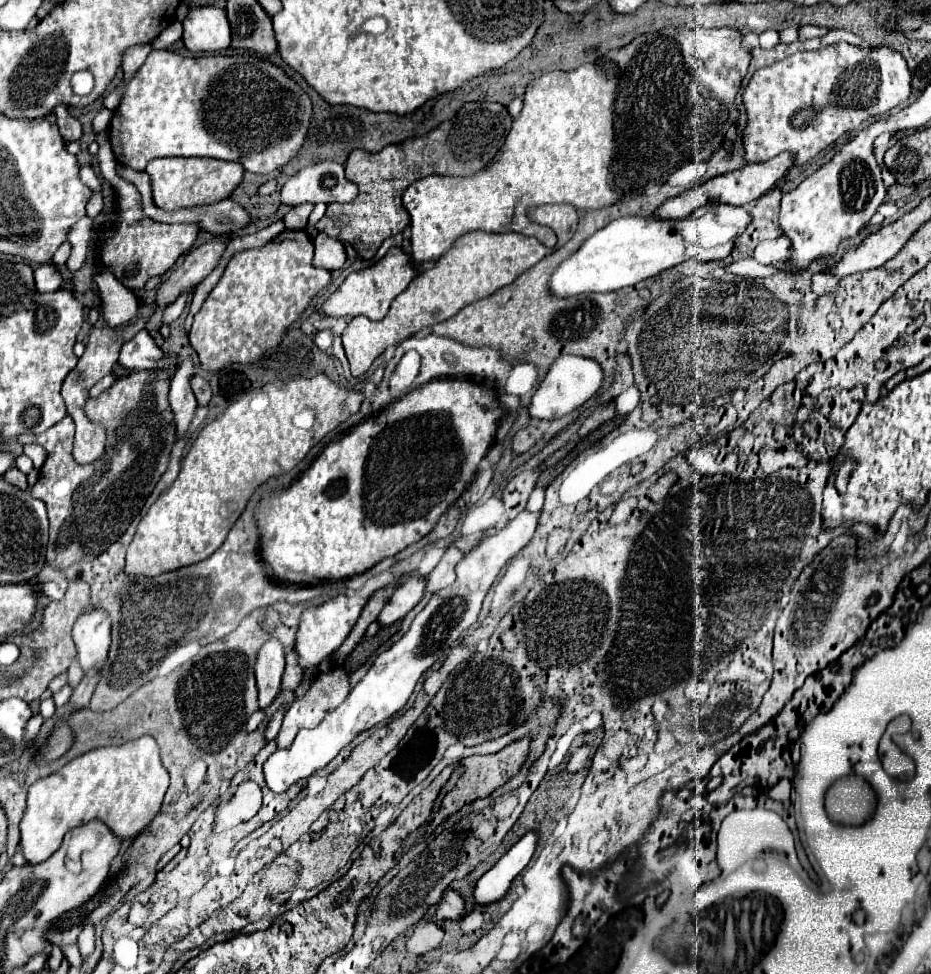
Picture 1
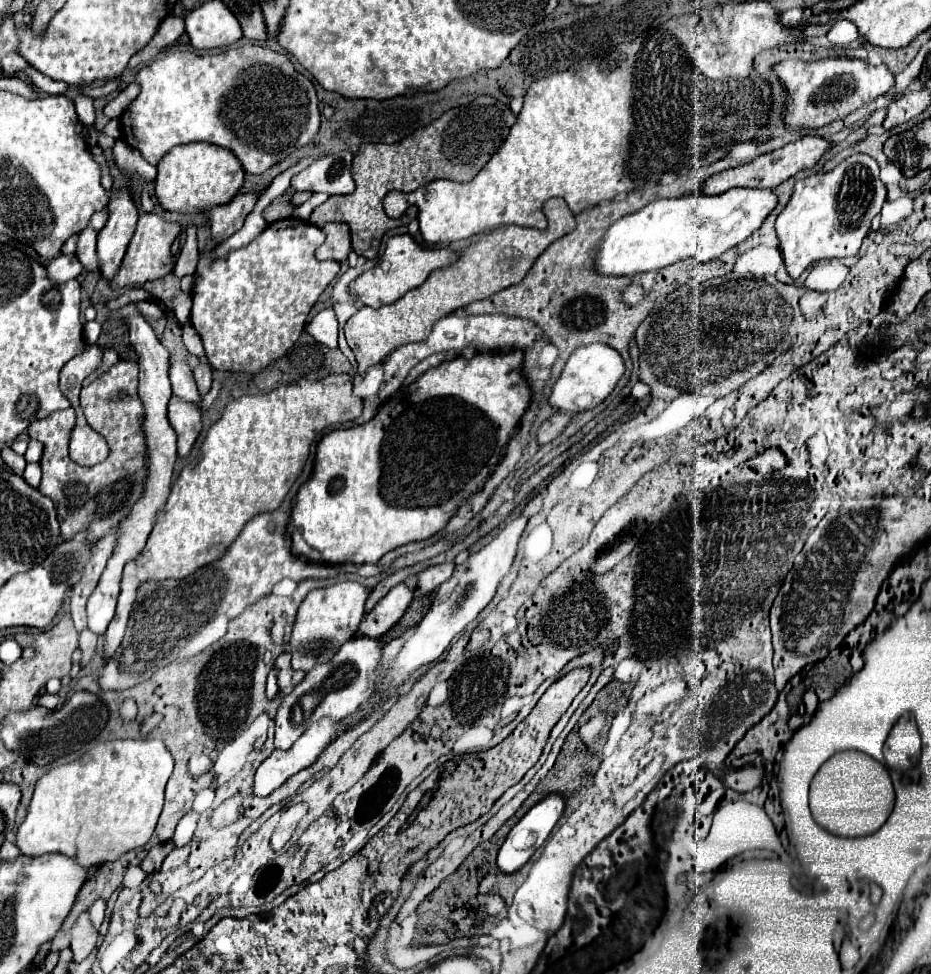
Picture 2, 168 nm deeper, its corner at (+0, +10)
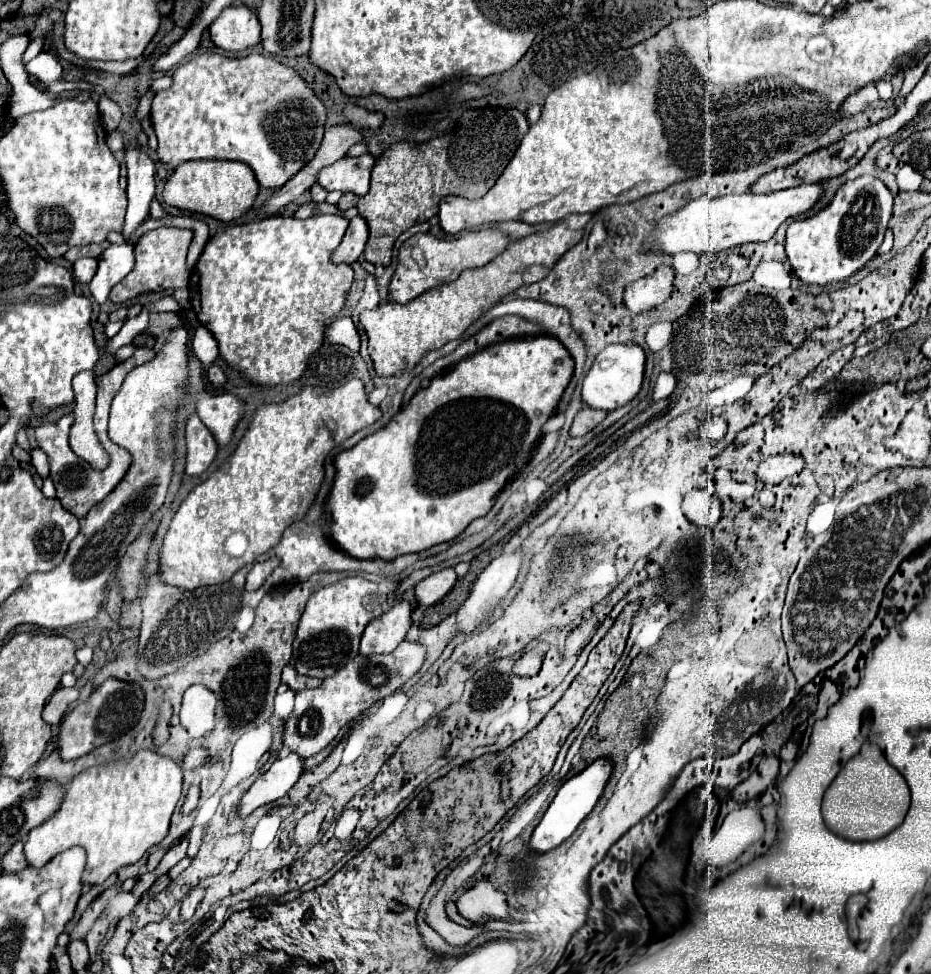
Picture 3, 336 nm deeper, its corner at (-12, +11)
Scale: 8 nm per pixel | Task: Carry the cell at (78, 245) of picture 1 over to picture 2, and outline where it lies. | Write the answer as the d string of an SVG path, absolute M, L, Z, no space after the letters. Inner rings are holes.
M89 225L85 231L79 233L79 239L77 239L77 259L81 261L81 265L89 271L97 271L97 251L95 251L95 245L97 245L97 231Z

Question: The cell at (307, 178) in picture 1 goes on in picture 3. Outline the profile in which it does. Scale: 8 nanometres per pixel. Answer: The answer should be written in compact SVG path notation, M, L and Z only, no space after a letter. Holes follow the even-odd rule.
M371 154L359 158L347 156L339 160L339 164L331 164L329 168L323 168L317 182L329 192L339 190L339 192L353 192L357 196L365 196L369 192L373 164L375 158Z

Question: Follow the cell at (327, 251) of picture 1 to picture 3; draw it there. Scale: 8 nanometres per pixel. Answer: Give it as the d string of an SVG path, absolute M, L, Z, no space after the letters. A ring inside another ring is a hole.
M355 216L351 220L349 228L347 228L343 242L339 244L339 248L331 256L333 264L353 264L353 262L357 262L359 256L363 254L365 244L367 244L367 236L369 236L367 222L361 216Z

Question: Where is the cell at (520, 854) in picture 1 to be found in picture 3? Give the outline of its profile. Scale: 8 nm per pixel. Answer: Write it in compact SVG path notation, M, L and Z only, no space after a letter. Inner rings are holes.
M599 758L591 766L587 766L583 772L579 772L573 778L569 778L561 786L561 790L557 792L557 796L553 798L553 802L547 808L547 812L543 814L541 822L537 824L537 828L535 828L533 836L531 836L531 850L535 850L535 852L547 852L547 850L557 848L559 844L563 844L577 830L577 826L581 824L581 820L595 808L597 800L601 798L607 782L609 782L611 772L613 772L613 762L609 758Z

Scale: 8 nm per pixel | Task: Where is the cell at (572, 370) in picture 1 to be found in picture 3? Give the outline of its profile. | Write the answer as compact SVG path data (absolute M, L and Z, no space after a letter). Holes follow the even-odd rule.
M611 344L605 348L597 360L593 362L591 370L587 372L583 380L583 402L587 402L591 408L599 410L615 410L631 402L643 384L643 372L645 372L645 352L637 344Z

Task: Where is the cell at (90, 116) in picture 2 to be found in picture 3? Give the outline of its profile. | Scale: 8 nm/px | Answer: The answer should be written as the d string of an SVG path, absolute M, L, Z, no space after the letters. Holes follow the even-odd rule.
M43 54L27 62L27 72L35 76L43 86L49 88L49 92L65 92L65 90L90 90L94 91L94 85L84 81L59 82L63 66L55 54Z

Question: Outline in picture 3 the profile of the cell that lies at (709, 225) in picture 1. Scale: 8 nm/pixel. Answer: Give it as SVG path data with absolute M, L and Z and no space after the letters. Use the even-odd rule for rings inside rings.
M801 184L791 190L781 190L773 194L741 194L741 196L723 196L723 198L697 198L691 200L679 212L667 216L657 224L647 246L651 250L661 250L663 254L677 252L721 252L733 246L747 242L765 242L771 240L777 228L793 216L805 214L811 210L823 194L821 184Z

